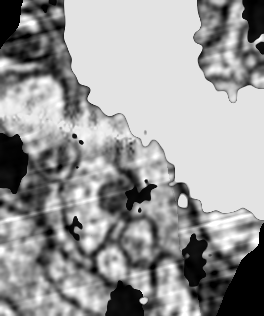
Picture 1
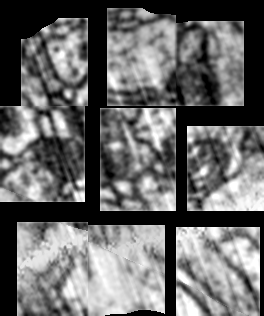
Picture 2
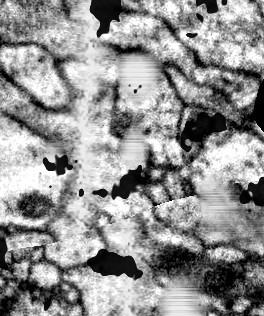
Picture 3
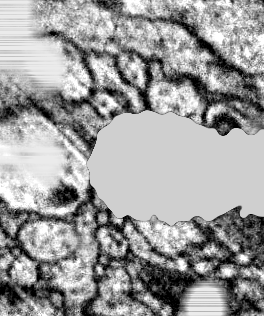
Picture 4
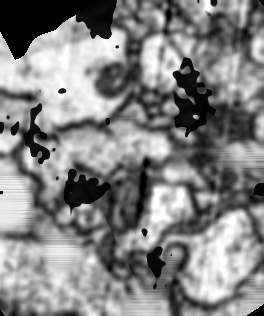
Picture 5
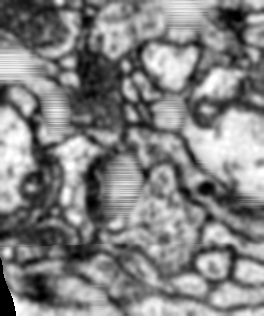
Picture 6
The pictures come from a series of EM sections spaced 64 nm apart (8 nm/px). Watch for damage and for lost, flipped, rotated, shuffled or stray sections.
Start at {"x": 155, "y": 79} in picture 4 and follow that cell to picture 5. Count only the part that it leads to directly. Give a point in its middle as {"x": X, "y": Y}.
{"x": 131, "y": 213}

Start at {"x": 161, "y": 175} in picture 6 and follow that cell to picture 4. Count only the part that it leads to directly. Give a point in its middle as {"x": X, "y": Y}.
{"x": 107, "y": 105}

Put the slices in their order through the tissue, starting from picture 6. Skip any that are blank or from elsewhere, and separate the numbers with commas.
6, 2, 5, 1, 3, 4

